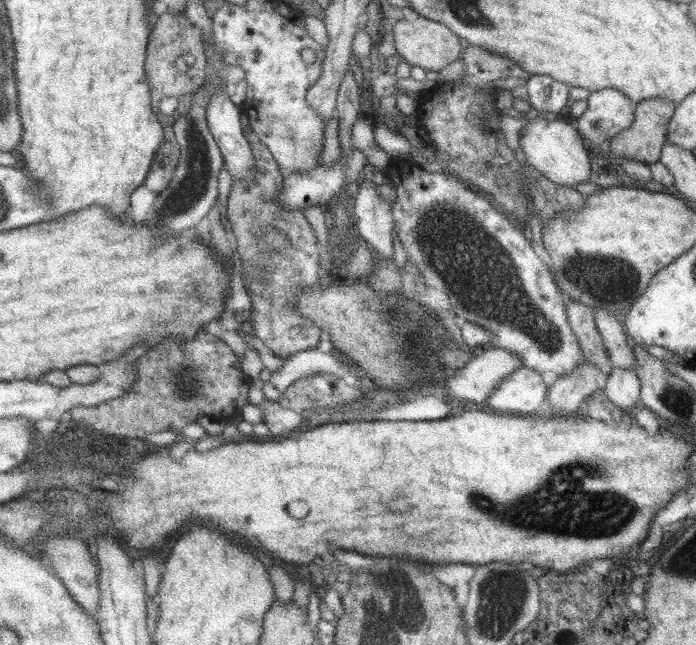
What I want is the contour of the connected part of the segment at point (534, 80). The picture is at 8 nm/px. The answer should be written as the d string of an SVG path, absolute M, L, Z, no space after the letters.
M532 74L524 84L528 92L528 102L539 114L545 111L557 114L567 103L569 86L546 74Z

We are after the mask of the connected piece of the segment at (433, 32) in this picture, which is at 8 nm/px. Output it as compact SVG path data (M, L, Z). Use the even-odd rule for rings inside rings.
M407 15L399 19L394 28L394 35L396 47L402 58L411 66L419 66L425 71L439 72L447 68L449 64L462 58L466 47L466 42L449 26L422 16Z

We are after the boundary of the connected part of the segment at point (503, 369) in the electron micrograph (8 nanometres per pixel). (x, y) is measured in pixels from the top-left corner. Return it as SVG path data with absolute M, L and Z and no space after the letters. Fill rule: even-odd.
M488 346L476 352L465 368L445 382L450 395L457 400L485 403L509 375L524 365L524 360L510 350Z

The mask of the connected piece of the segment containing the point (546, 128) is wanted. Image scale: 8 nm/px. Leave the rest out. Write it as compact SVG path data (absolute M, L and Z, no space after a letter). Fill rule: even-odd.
M538 116L527 123L520 133L521 146L525 153L526 162L534 167L541 175L545 175L550 182L567 187L575 187L589 180L589 156L579 138L569 124L563 124L563 119L548 121Z

